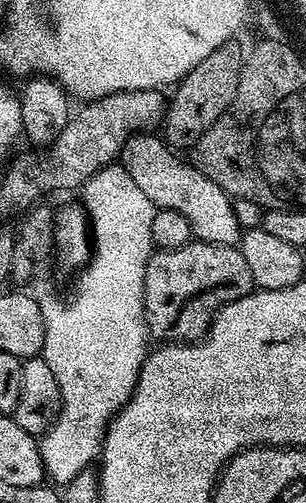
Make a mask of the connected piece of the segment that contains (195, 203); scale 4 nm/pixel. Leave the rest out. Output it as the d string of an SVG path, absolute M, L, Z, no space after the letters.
M142 131L129 137L120 155L121 168L132 174L132 182L140 186L140 191L154 203L155 209L167 208L176 210L176 214L184 214L190 223L191 233L201 243L237 245L244 229L236 222L231 197L193 163L182 164L178 157L181 155L161 135L152 135L156 134Z

